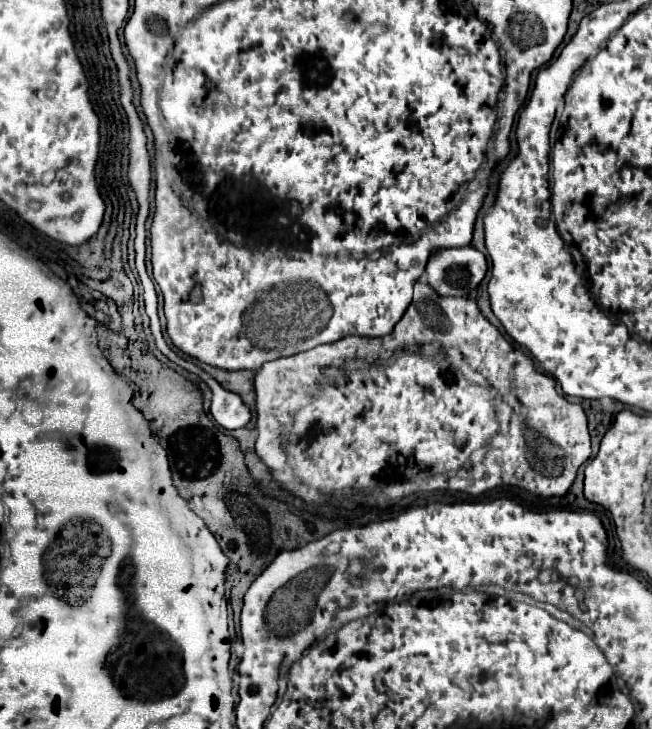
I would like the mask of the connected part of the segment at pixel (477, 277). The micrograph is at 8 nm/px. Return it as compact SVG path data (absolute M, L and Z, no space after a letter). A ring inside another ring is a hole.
M474 247L434 249L426 265L424 279L438 295L470 295L484 279L488 269L486 257Z

